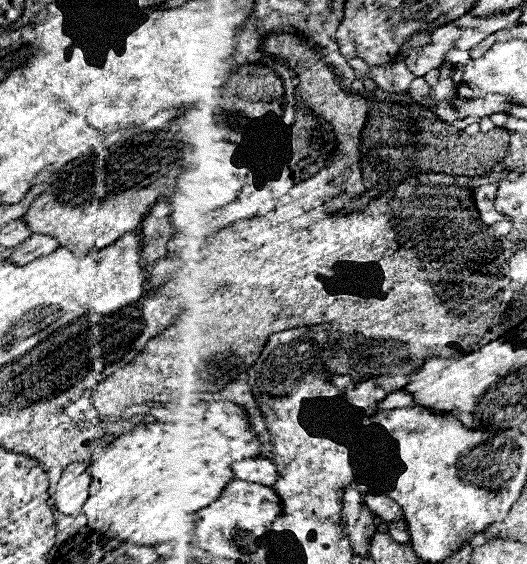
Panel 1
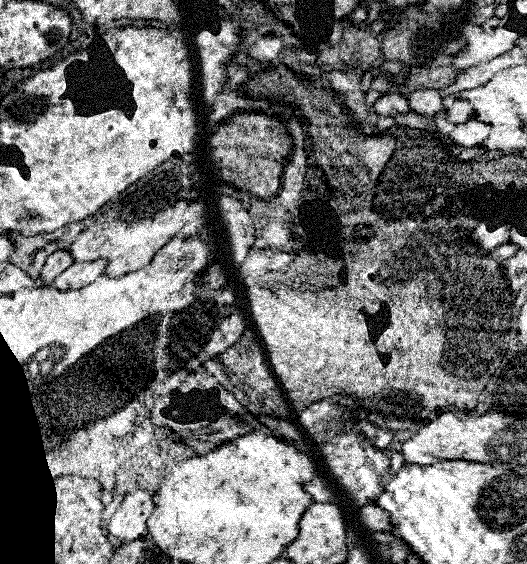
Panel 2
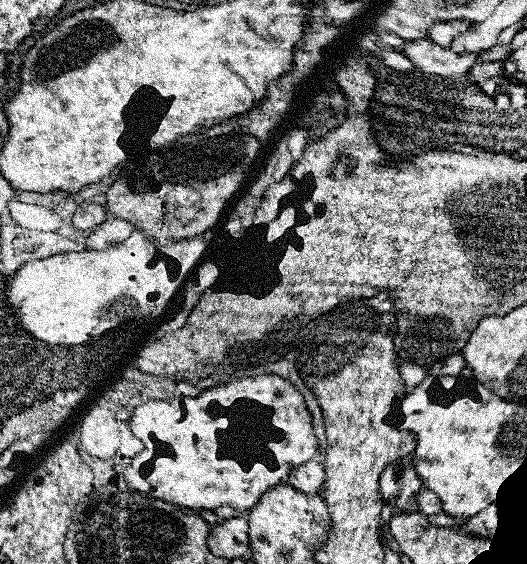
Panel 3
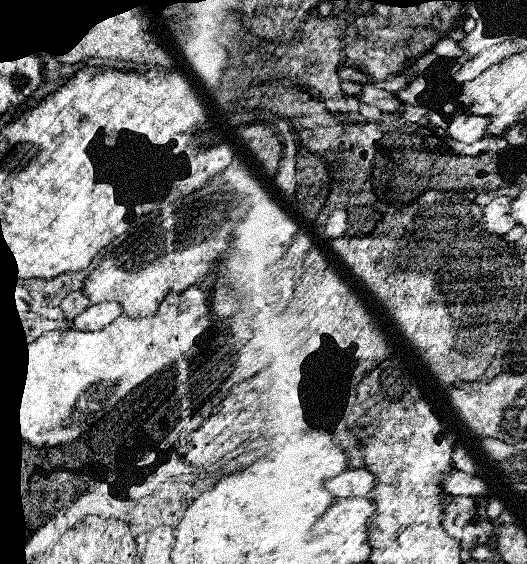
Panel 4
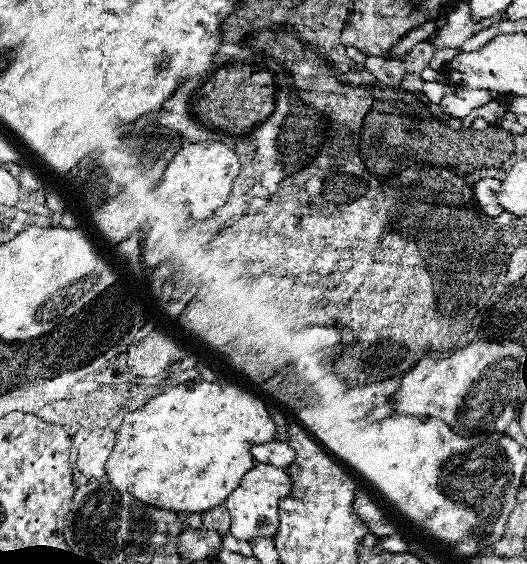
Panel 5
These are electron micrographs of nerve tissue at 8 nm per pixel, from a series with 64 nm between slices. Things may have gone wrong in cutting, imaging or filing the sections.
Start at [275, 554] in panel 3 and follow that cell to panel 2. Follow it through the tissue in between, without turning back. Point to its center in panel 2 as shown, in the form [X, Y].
[322, 544]

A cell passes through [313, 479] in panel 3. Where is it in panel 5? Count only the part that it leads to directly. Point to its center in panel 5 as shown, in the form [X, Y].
[275, 453]

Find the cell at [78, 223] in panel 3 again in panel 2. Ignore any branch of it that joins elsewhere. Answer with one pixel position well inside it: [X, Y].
[60, 261]

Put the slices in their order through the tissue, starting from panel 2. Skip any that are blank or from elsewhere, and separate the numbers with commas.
2, 4, 5, 1, 3

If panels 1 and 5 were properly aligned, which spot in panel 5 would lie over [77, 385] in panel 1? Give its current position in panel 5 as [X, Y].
[116, 347]

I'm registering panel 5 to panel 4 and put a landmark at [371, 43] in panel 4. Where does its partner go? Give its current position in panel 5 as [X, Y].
[377, 12]

